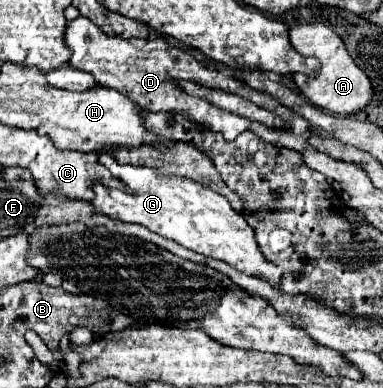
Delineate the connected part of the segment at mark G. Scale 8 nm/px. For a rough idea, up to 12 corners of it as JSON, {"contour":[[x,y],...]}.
{"contour":[[100,163],[94,209],[268,281],[280,267],[226,197],[182,177]]}

